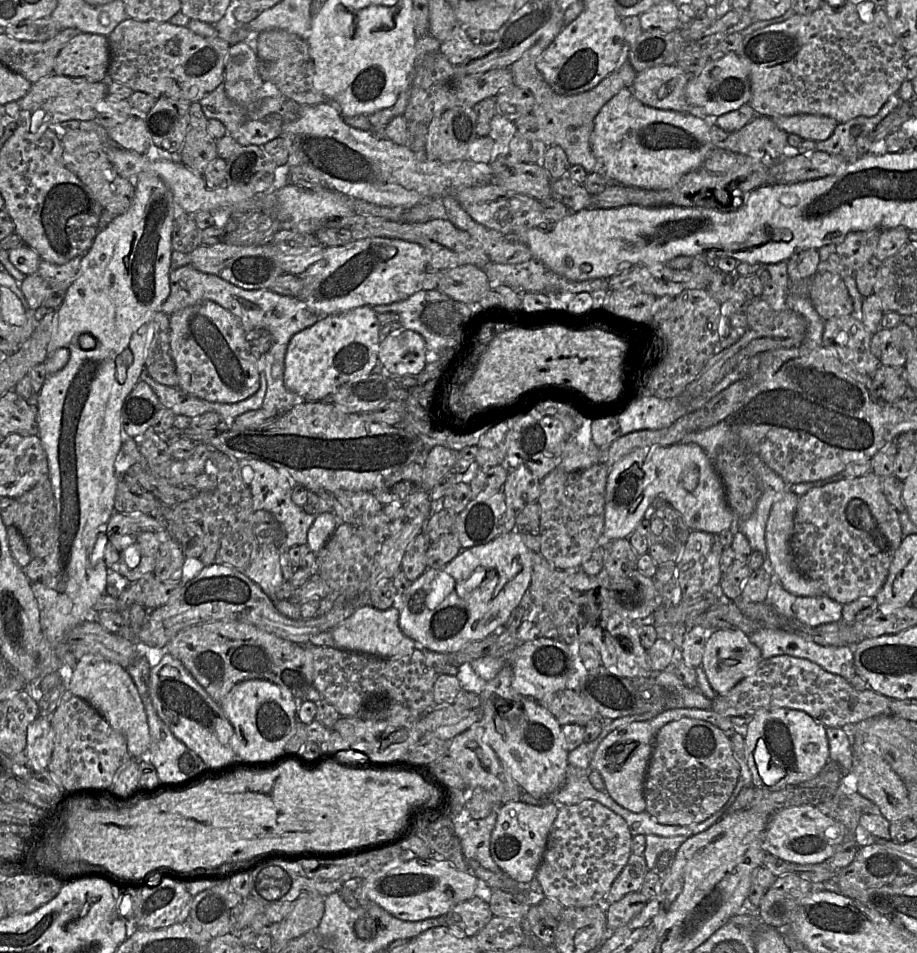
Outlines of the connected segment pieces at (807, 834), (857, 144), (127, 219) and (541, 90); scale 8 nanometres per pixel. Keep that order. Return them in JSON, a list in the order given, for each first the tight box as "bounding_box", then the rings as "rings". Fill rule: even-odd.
[{"bounding_box":[762,805,846,864],"rings":[[[810,805],[783,807],[770,815],[762,848],[781,860],[796,864],[820,864],[828,860],[846,838],[845,826]]]},{"bounding_box":[815,92,901,162],"rings":[[[898,92],[892,94],[876,115],[872,117],[860,116],[839,123],[828,139],[816,142],[815,150],[841,156],[848,162],[854,162],[858,157],[868,153],[872,143],[870,133],[901,103]],[[855,126],[860,127],[860,135],[857,137],[851,134],[851,128]]]},{"bounding_box":[32,173,175,644],"rings":[[[140,173],[135,180],[131,206],[98,232],[91,248],[82,256],[78,277],[66,290],[65,298],[56,310],[47,355],[52,356],[58,349],[67,348],[70,357],[62,370],[47,374],[37,404],[39,438],[47,455],[56,506],[56,542],[51,553],[43,559],[41,581],[32,584],[42,630],[51,644],[60,644],[69,630],[89,619],[96,619],[99,612],[93,607],[108,586],[107,565],[104,560],[93,560],[92,552],[98,535],[106,534],[110,517],[115,512],[114,497],[118,484],[115,460],[122,443],[123,404],[145,368],[153,317],[161,311],[170,293],[175,205],[171,190],[155,173]],[[82,334],[96,339],[94,349],[82,349],[79,343]]]},{"bounding_box":[510,9,636,173],"rings":[[[560,9],[560,19],[558,21],[556,21],[555,23],[551,23],[545,30],[545,32],[543,33],[543,35],[541,36],[541,38],[533,45],[531,46],[527,51],[525,51],[523,53],[523,55],[516,61],[514,62],[510,67],[510,71],[513,77],[513,84],[517,87],[523,88],[523,89],[528,89],[533,97],[534,97],[534,106],[533,109],[531,111],[531,113],[534,115],[536,121],[537,121],[537,130],[539,131],[539,139],[541,141],[543,141],[548,147],[549,146],[560,146],[561,148],[563,148],[563,150],[565,151],[568,161],[571,165],[581,165],[588,173],[590,172],[594,172],[594,171],[598,171],[598,160],[596,159],[595,155],[592,152],[592,148],[591,148],[591,144],[590,144],[590,138],[591,138],[591,134],[593,131],[593,127],[594,127],[594,120],[596,115],[598,114],[598,112],[600,111],[600,109],[603,107],[603,105],[605,103],[607,103],[613,96],[615,96],[616,94],[619,93],[619,91],[623,88],[630,88],[635,80],[636,77],[636,71],[633,69],[633,67],[631,66],[631,64],[627,61],[625,61],[620,67],[617,67],[617,63],[616,63],[616,68],[615,71],[612,72],[610,75],[608,75],[605,79],[603,79],[598,85],[596,85],[594,88],[592,88],[591,90],[588,90],[586,92],[583,93],[579,93],[576,95],[570,95],[570,96],[563,96],[563,95],[559,95],[557,94],[549,85],[548,83],[545,81],[545,79],[543,78],[542,74],[539,72],[539,70],[536,67],[536,61],[538,59],[538,57],[542,54],[542,52],[550,45],[550,43],[555,39],[555,37],[559,34],[559,32],[563,29],[563,27],[565,26],[563,23],[563,17],[564,17],[564,12]]]}]

